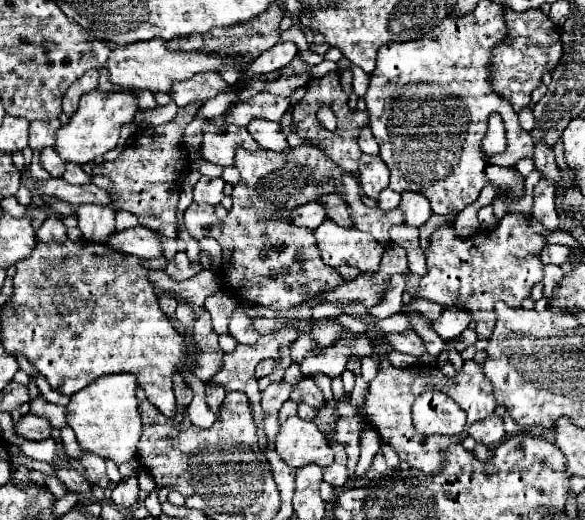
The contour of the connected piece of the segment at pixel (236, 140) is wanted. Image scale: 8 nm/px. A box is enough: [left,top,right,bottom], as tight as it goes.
[200,119,260,167]

